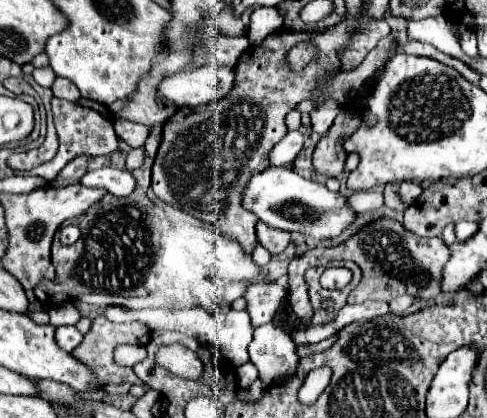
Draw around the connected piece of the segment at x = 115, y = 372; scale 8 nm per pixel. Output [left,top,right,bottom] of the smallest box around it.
[72,316,152,386]

